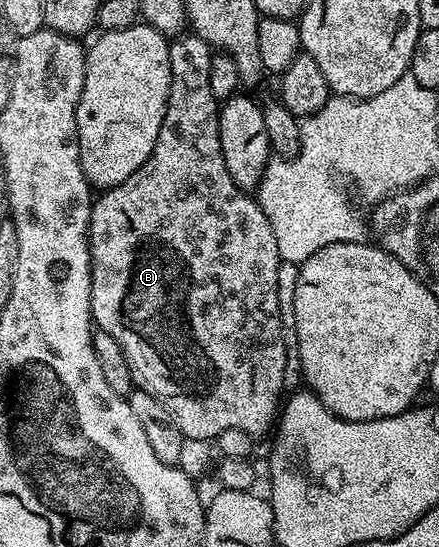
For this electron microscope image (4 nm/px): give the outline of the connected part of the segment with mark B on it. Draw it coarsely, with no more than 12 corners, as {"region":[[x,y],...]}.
{"region":[[213,48],[145,165],[91,205],[91,318],[184,439],[270,432],[273,225]]}

